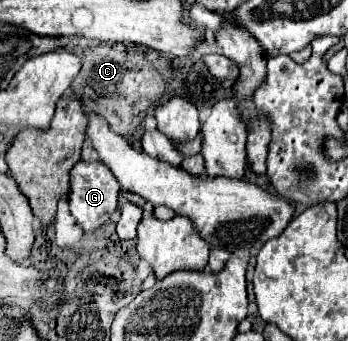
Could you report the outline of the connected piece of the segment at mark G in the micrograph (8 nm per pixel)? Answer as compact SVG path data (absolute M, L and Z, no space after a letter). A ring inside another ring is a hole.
M83 160L77 162L71 170L71 186L69 186L69 206L77 224L85 232L95 232L97 228L107 224L117 208L119 190L121 188L117 178L103 162L83 162Z

